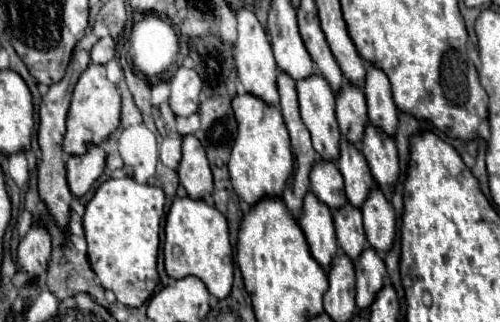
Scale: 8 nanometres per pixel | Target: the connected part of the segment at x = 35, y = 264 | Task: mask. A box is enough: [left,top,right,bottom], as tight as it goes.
[18,221,50,279]

